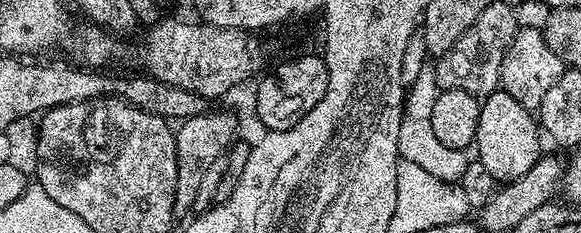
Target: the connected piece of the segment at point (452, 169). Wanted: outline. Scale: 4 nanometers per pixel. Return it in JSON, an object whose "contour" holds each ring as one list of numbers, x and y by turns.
{"contour":[[427,66,427,68,420,69,418,77,414,80,414,85,409,85,402,105,398,155,401,159,422,167,427,174,432,174,435,178,458,182,461,181,466,169,468,156,463,149,446,148,444,142,439,142,436,139,436,133,432,130,432,106,436,106,439,91,433,67]]}

